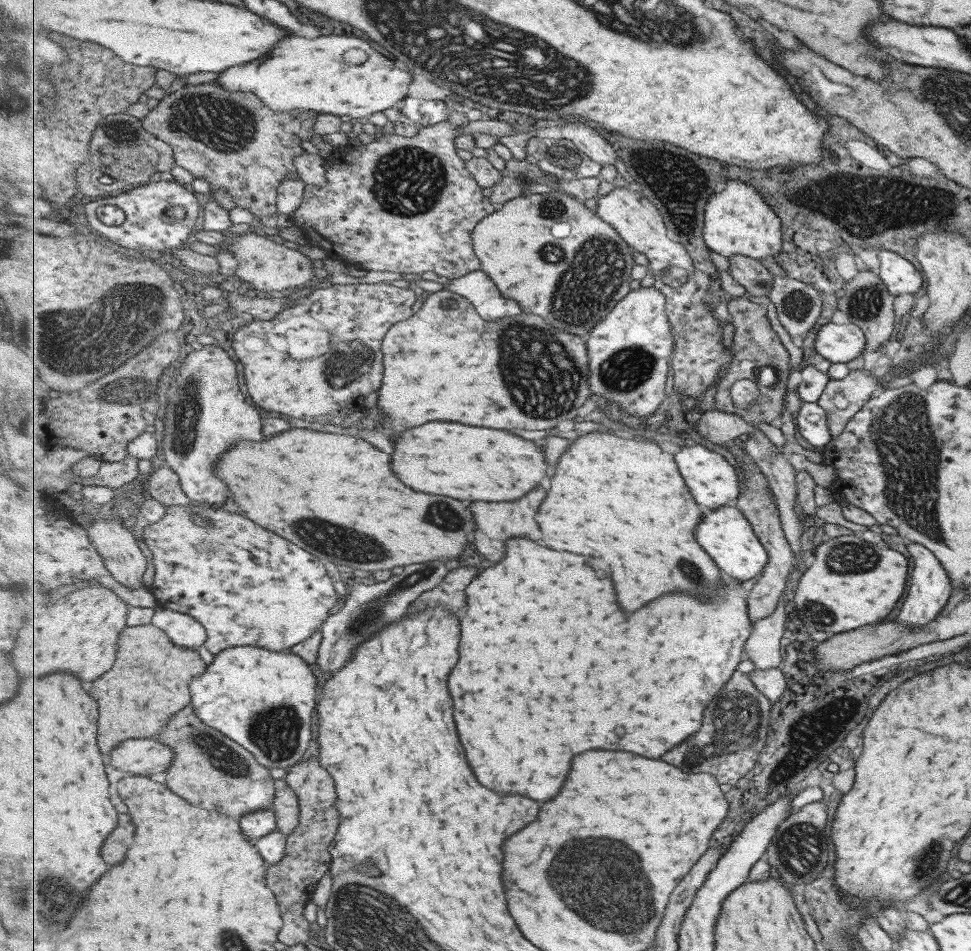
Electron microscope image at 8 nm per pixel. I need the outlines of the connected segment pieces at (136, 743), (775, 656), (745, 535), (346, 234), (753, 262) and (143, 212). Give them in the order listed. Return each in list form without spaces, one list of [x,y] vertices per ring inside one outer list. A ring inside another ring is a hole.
[[[156,738],[127,740],[111,754],[111,764],[117,770],[147,776],[166,772],[171,766],[175,751]]]
[[[779,602],[777,610],[757,622],[753,622],[750,639],[746,642],[744,658],[749,657],[755,664],[756,670],[767,670],[781,664],[781,641],[785,634],[785,602]]]
[[[734,504],[706,511],[702,521],[695,529],[695,536],[699,536],[699,544],[710,553],[718,567],[739,582],[759,576],[770,559],[768,550],[755,534],[753,525],[745,513]]]
[[[494,117],[488,120],[471,121],[463,129],[457,131],[449,122],[441,122],[437,125],[432,125],[430,128],[423,127],[417,134],[411,137],[403,137],[399,135],[382,134],[376,137],[372,143],[361,145],[359,149],[353,148],[351,145],[341,146],[336,148],[332,157],[324,159],[326,166],[326,180],[324,185],[306,185],[306,191],[298,210],[294,212],[292,221],[298,225],[303,233],[308,238],[311,246],[316,246],[327,252],[328,256],[341,261],[352,263],[356,267],[369,270],[377,270],[377,272],[398,272],[399,274],[423,274],[423,272],[435,272],[439,276],[445,276],[451,281],[461,278],[467,273],[478,271],[481,268],[481,259],[474,249],[474,230],[486,216],[493,214],[498,210],[498,206],[491,204],[490,197],[483,196],[483,187],[478,183],[478,180],[472,175],[466,167],[466,162],[457,156],[456,138],[459,134],[489,134],[496,137],[501,137],[493,130],[499,130],[503,126],[497,126],[495,122],[499,120]]]
[[[735,255],[730,256],[729,262],[730,273],[745,286],[753,299],[769,297],[775,279],[759,259]]]
[[[175,180],[143,183],[141,186],[136,186],[114,197],[102,195],[88,203],[84,209],[84,215],[93,227],[93,231],[107,237],[110,242],[127,249],[157,250],[159,252],[169,252],[170,248],[182,248],[191,242],[193,232],[199,227],[203,217],[202,214],[203,207],[199,204],[197,196]],[[107,205],[118,206],[126,212],[125,222],[121,226],[110,227],[98,217],[98,208]],[[171,206],[183,207],[186,210],[186,216],[183,219],[172,218]],[[191,208],[193,208],[193,216],[190,215]]]

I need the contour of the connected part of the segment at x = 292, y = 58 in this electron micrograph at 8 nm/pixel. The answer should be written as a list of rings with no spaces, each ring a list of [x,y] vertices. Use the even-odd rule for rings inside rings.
[[[289,36],[287,40],[283,40],[283,44],[279,44],[279,48],[275,48],[275,52],[271,52],[271,56],[267,56],[267,60],[261,60],[259,64],[257,64],[257,60],[255,60],[255,64],[247,64],[247,66],[239,66],[239,68],[233,68],[231,72],[221,72],[219,73],[219,78],[218,78],[218,83],[223,87],[226,88],[227,90],[230,91],[237,91],[237,92],[254,92],[257,94],[257,96],[261,96],[261,98],[269,104],[269,106],[272,109],[275,109],[276,111],[293,111],[293,110],[299,110],[301,109],[302,111],[315,111],[318,113],[327,113],[330,115],[335,115],[335,116],[350,116],[353,118],[369,118],[371,114],[375,114],[375,112],[385,112],[385,110],[389,110],[389,108],[393,108],[399,100],[404,100],[409,96],[409,88],[411,88],[411,82],[413,82],[413,74],[411,72],[407,72],[407,70],[403,70],[403,68],[399,68],[397,66],[397,62],[395,60],[389,60],[389,58],[385,58],[383,54],[379,54],[377,50],[373,50],[371,46],[369,46],[369,42],[367,40],[363,40],[363,38],[357,38],[357,36],[321,36],[321,38],[315,38],[315,40],[309,40],[309,38],[301,38],[301,36]],[[357,52],[367,52],[367,60],[363,60],[363,62],[359,62],[359,60],[355,60],[355,58],[361,58],[361,54],[357,54]]]

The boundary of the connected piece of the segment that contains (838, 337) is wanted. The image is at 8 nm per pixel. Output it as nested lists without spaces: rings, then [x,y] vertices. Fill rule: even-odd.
[[[829,322],[819,328],[814,345],[817,359],[847,363],[861,355],[865,340],[857,326]]]

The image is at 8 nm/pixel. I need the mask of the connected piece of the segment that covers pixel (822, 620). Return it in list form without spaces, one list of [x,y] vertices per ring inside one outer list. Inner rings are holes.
[[[857,534],[838,536],[835,538],[825,538],[817,545],[809,564],[798,579],[793,598],[793,606],[798,614],[798,619],[810,630],[821,630],[826,634],[850,631],[868,624],[873,624],[884,616],[887,616],[895,603],[899,600],[903,590],[905,590],[905,576],[907,572],[907,559],[893,549],[877,548],[876,544],[871,544]],[[837,546],[841,546],[843,560],[847,562],[837,562]]]

